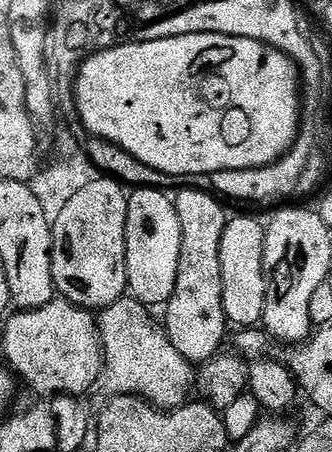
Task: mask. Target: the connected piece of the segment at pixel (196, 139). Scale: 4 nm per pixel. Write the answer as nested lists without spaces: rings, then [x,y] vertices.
[[[188,33],[182,37],[162,38],[161,41],[133,40],[121,42],[112,48],[102,48],[93,52],[88,60],[79,65],[76,80],[77,114],[89,137],[106,142],[114,142],[114,146],[122,146],[126,154],[134,154],[138,162],[146,162],[154,170],[166,174],[169,178],[176,176],[204,176],[210,178],[218,171],[250,170],[266,168],[281,160],[296,143],[301,130],[302,81],[298,66],[284,52],[261,41],[244,37],[230,37],[226,34]]]

